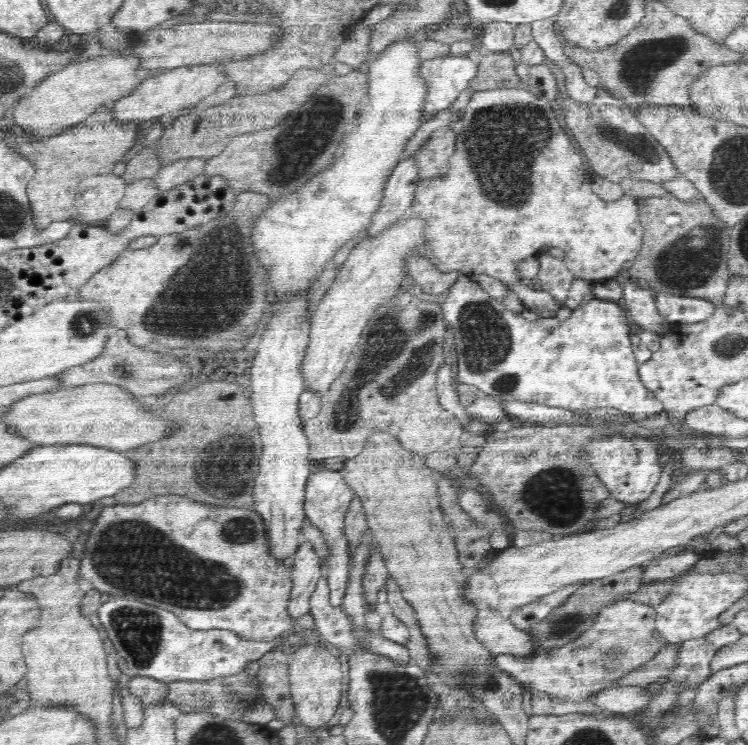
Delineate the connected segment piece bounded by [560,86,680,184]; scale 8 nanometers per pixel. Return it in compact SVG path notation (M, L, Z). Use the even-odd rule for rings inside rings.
M597 86L596 89L596 98L588 104L579 104L571 98L560 104L564 124L589 160L594 176L619 184L625 179L666 184L678 178L680 175L670 155L650 135L626 103L610 97L607 89Z

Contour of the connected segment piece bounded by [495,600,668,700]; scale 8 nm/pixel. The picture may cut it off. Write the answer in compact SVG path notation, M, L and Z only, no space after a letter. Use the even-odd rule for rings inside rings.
M620 600L600 610L592 626L570 644L558 650L537 650L527 657L512 654L495 656L495 664L514 677L527 690L532 688L562 700L582 700L615 682L631 670L651 661L660 648L668 646L655 628L657 613L654 607L640 602Z

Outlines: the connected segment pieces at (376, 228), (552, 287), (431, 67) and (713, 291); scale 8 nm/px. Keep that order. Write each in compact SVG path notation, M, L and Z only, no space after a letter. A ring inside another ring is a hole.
M416 152L406 160L400 161L394 168L394 174L389 177L382 206L374 214L372 226L368 230L370 236L376 236L384 228L392 226L410 208L410 204L414 200L414 194L416 194L416 188L420 184L415 154Z
M542 252L537 256L540 263L537 280L540 286L546 292L549 292L561 306L566 306L566 298L568 298L568 290L570 284L575 279L575 274L568 269L566 263L562 259L558 259L548 252Z
M468 55L445 56L423 61L418 68L418 73L428 85L428 95L424 104L424 115L431 116L448 109L459 97L460 93L469 88L471 81L478 72L478 64L474 63Z
M667 192L658 197L636 199L638 219L643 228L640 253L628 269L632 280L658 292L685 298L703 298L720 305L728 288L729 229L703 197L682 201Z

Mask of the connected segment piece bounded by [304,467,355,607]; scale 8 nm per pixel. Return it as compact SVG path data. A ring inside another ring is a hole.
M322 467L311 473L305 486L305 516L322 531L322 535L328 543L328 551L330 551L326 569L328 569L330 605L332 607L340 607L343 604L343 597L346 595L350 576L349 566L352 556L349 556L349 546L343 533L343 526L346 513L354 496L354 491L347 485L341 472Z

